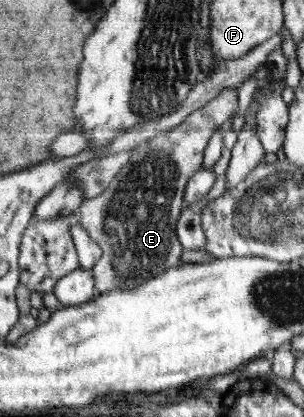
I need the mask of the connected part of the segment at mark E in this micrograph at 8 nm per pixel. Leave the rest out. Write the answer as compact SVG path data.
M237 87L224 89L215 99L212 99L202 109L195 111L190 117L175 129L160 133L152 140L141 144L133 151L128 164L121 174L109 185L102 195L85 200L79 207L80 223L90 236L98 241L103 249L103 256L94 267L97 294L113 290L135 289L147 280L153 279L171 267L179 266L183 245L177 233L179 218L182 216L186 203L185 193L191 178L203 167L207 147L237 109Z

